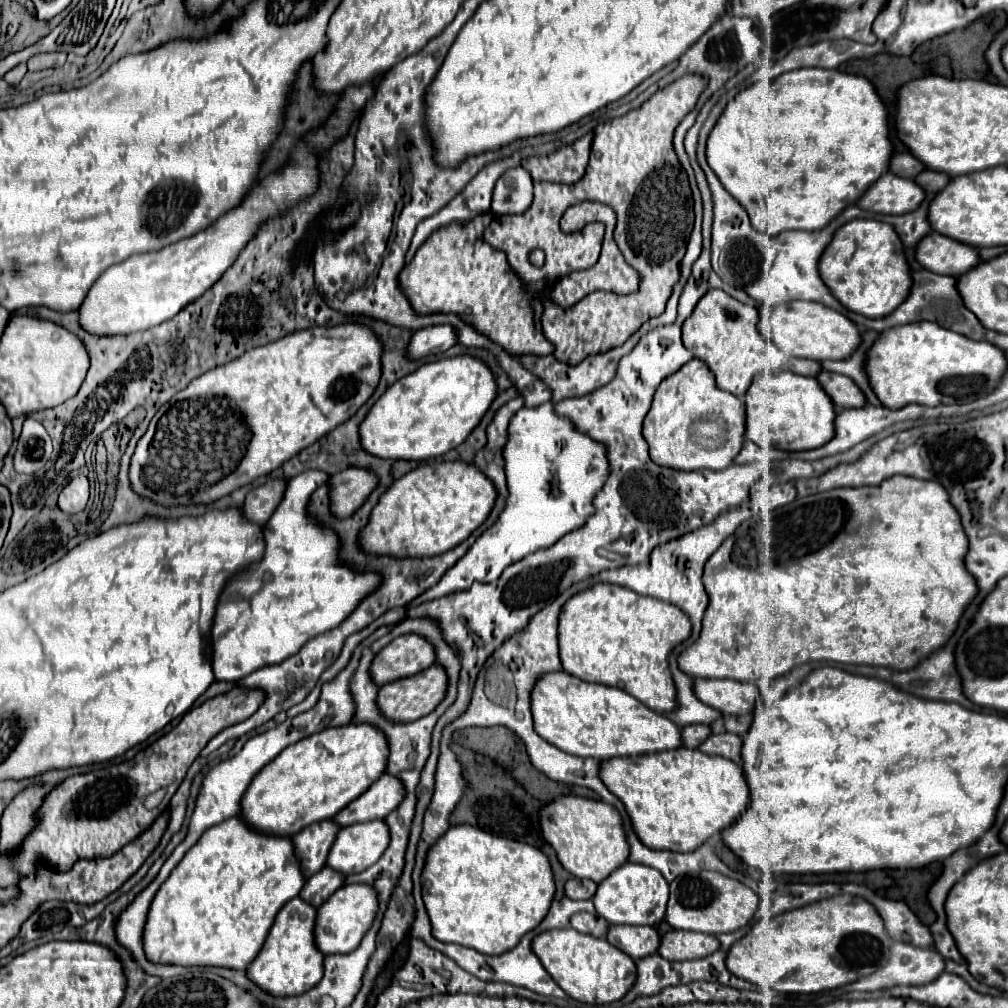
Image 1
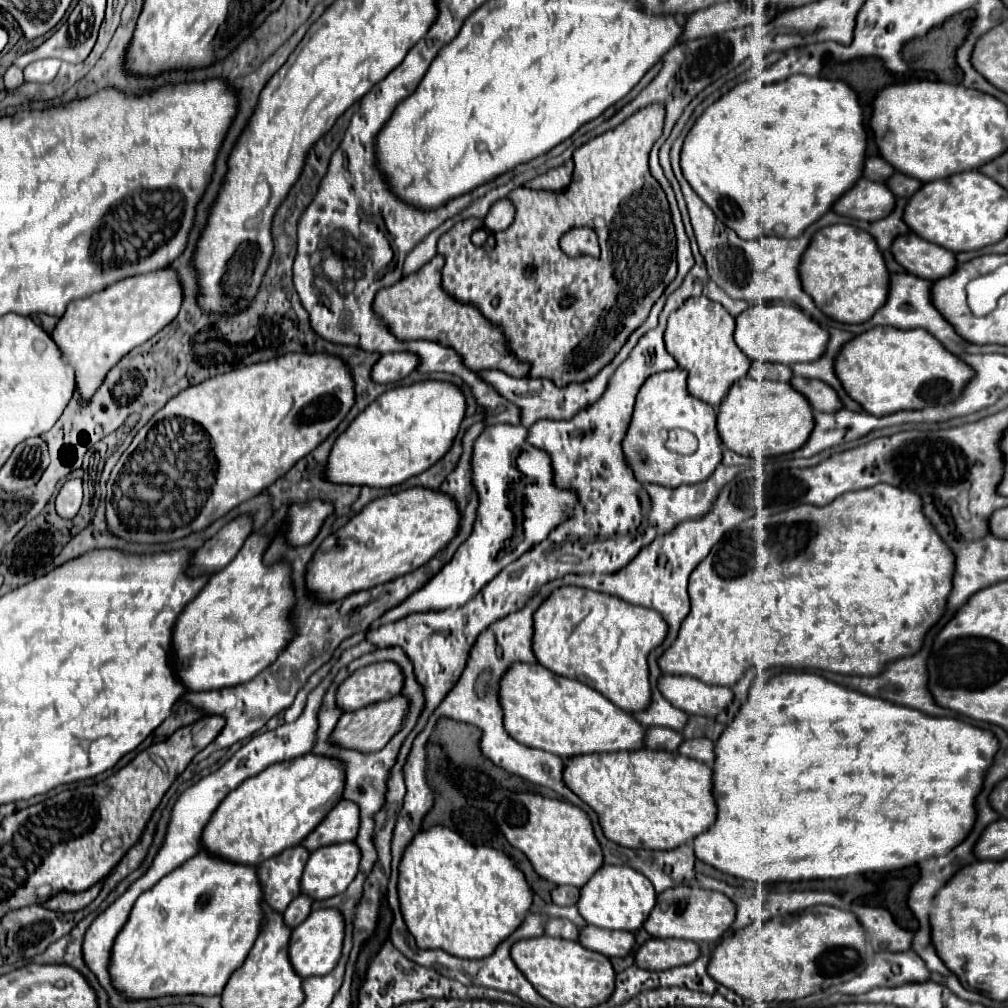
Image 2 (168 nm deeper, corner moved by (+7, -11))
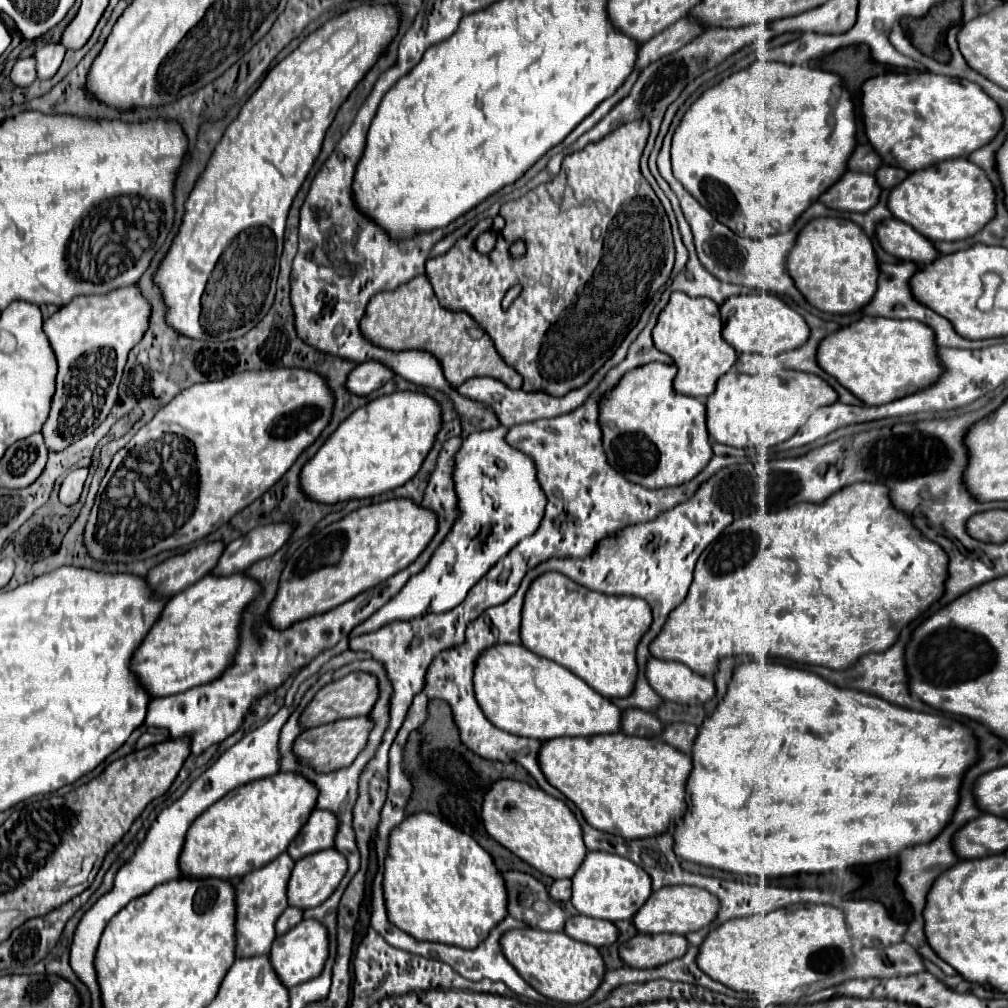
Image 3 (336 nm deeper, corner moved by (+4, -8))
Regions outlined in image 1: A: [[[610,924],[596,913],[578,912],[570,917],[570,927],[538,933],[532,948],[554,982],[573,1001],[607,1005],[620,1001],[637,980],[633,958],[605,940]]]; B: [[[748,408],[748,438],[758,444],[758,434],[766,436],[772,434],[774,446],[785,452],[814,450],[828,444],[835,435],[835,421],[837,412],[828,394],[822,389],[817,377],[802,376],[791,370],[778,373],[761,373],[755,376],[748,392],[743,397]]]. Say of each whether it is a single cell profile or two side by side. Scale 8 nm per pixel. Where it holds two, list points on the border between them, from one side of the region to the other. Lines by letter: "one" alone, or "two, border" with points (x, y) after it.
A: two, border (570, 927), (582, 933), (588, 933), (604, 939)
B: one

